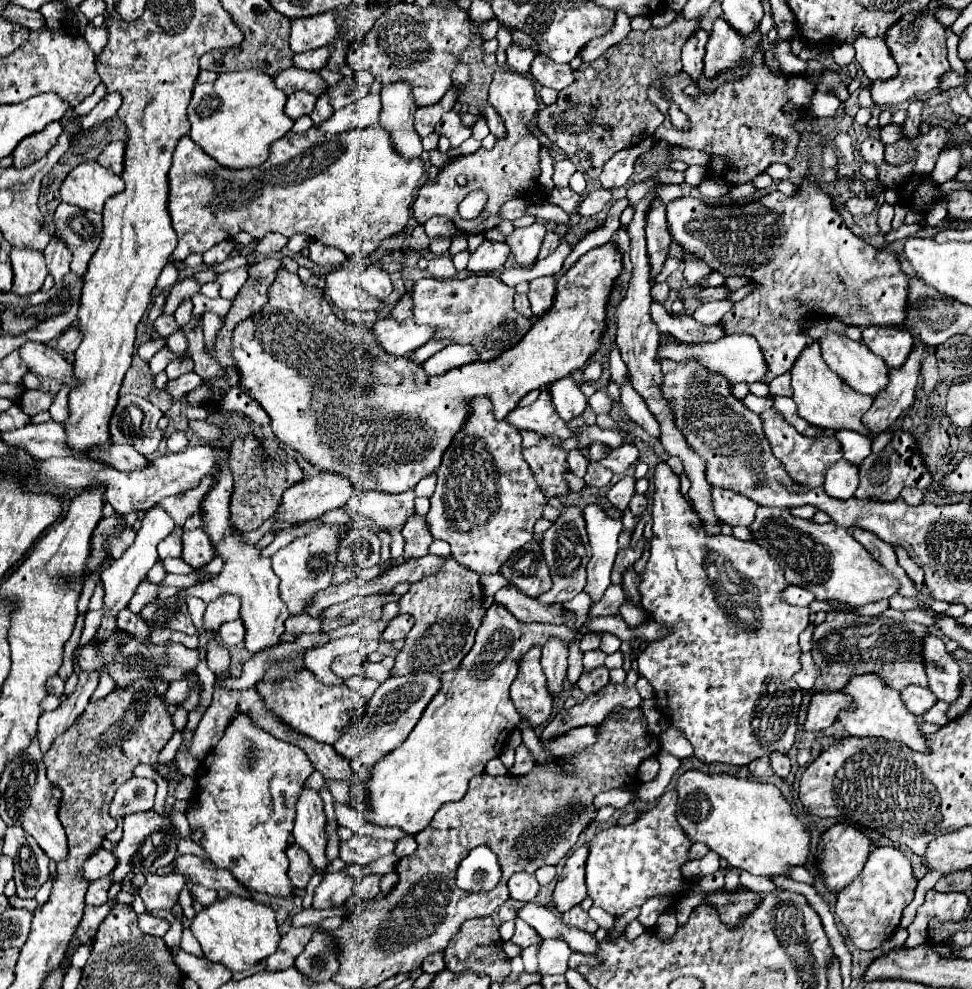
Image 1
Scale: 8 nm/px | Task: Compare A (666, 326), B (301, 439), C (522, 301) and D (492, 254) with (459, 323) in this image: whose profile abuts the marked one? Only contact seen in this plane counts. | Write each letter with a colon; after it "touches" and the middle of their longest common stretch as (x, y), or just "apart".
A: apart
B: touches (511, 347)
C: touches (519, 311)
D: touches (482, 273)

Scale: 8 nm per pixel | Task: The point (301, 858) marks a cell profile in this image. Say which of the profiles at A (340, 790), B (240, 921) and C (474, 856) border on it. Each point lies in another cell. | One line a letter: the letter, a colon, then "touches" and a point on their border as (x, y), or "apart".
A: apart
B: apart
C: apart

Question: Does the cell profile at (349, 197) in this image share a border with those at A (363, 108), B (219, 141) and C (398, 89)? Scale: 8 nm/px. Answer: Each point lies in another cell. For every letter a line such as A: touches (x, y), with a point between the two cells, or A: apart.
A: touches (345, 129)
B: touches (229, 167)
C: touches (393, 145)

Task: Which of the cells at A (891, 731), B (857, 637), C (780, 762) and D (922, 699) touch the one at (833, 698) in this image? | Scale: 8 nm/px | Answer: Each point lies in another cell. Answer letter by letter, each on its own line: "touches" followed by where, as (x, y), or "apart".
A: touches (847, 709)
B: touches (828, 690)
C: apart
D: apart

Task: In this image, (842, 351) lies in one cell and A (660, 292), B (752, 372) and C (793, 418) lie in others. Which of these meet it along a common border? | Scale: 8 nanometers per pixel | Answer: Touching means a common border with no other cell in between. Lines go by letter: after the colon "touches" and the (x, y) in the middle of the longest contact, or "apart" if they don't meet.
A: apart
B: apart
C: apart

